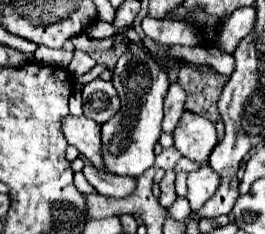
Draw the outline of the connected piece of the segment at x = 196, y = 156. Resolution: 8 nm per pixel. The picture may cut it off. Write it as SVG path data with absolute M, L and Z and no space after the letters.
M185 112L173 132L173 140L181 156L201 166L203 162L207 162L211 150L217 144L217 132L207 118Z

